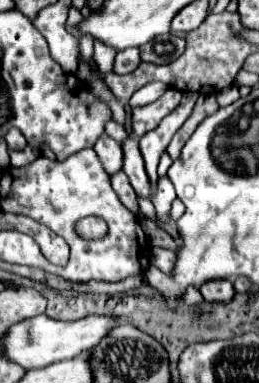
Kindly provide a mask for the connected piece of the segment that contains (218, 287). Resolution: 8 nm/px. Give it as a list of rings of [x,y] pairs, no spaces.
[[[229,279],[209,281],[199,291],[207,303],[227,303],[227,301],[231,301],[231,297],[235,297],[235,289],[233,289],[233,283]]]

